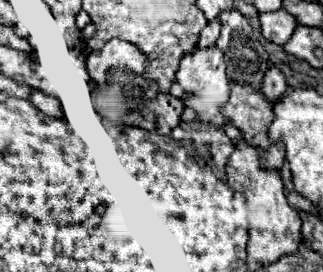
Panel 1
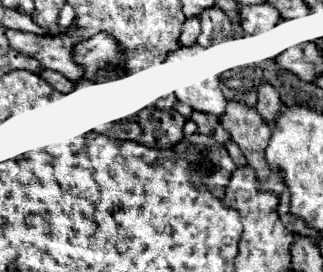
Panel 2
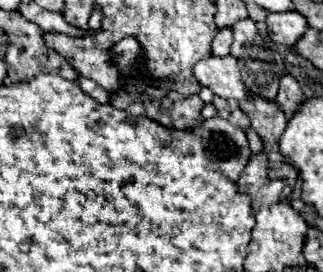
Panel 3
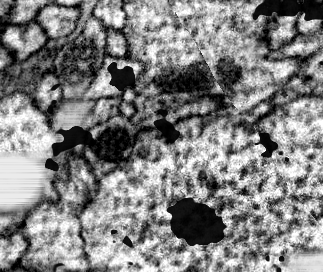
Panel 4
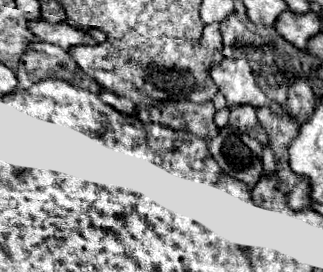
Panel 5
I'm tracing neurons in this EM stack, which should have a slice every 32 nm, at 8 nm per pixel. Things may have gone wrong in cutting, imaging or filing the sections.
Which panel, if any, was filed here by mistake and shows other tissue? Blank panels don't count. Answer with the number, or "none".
none

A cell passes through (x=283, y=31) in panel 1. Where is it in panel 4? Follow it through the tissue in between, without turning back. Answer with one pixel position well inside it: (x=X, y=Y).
(x=58, y=21)

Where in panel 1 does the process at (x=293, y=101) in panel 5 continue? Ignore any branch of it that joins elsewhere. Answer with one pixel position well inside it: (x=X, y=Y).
(x=274, y=85)

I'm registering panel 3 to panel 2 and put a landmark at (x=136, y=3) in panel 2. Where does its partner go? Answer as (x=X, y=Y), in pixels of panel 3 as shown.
(x=168, y=5)

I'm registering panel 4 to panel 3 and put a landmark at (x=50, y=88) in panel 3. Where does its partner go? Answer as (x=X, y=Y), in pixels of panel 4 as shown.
(x=303, y=111)

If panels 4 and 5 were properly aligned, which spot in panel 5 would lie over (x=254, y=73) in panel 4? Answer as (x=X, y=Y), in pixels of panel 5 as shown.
(x=110, y=58)

